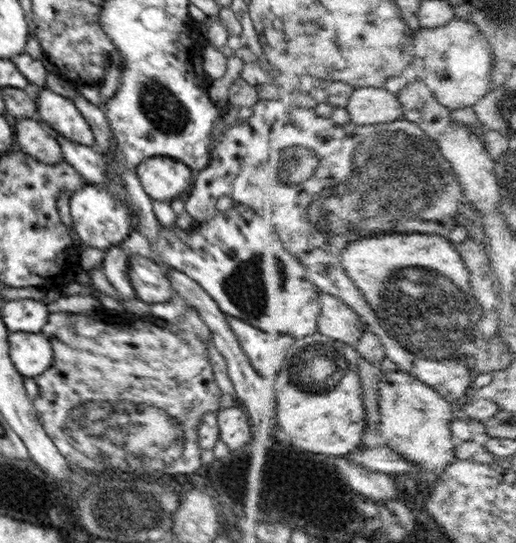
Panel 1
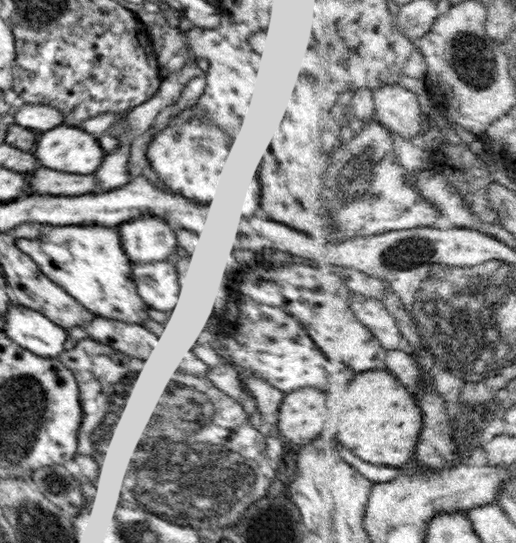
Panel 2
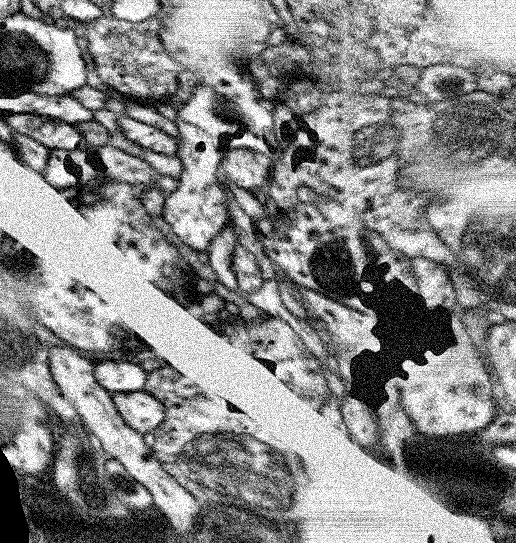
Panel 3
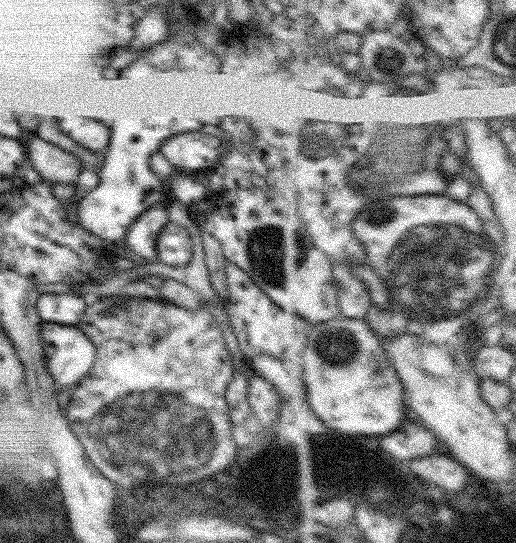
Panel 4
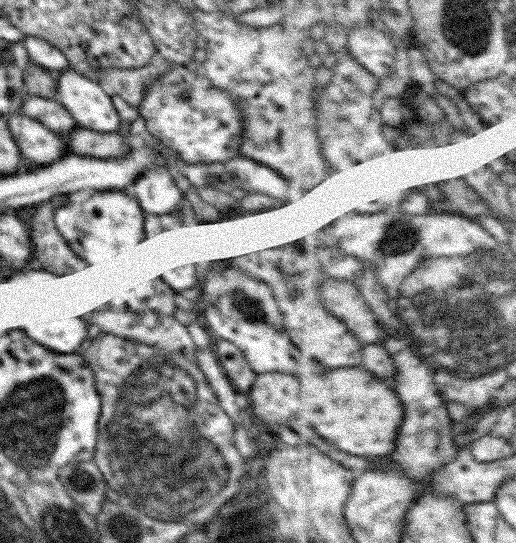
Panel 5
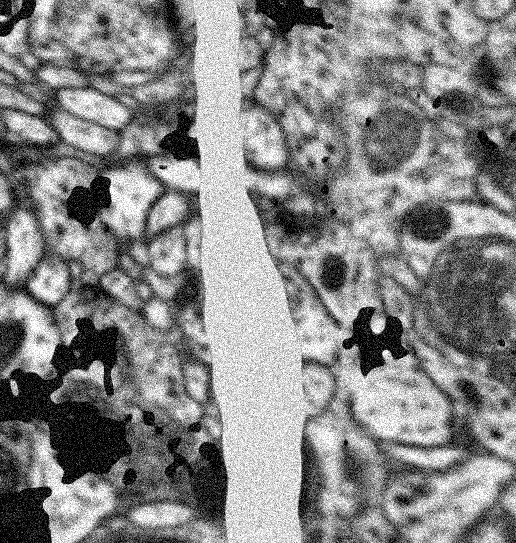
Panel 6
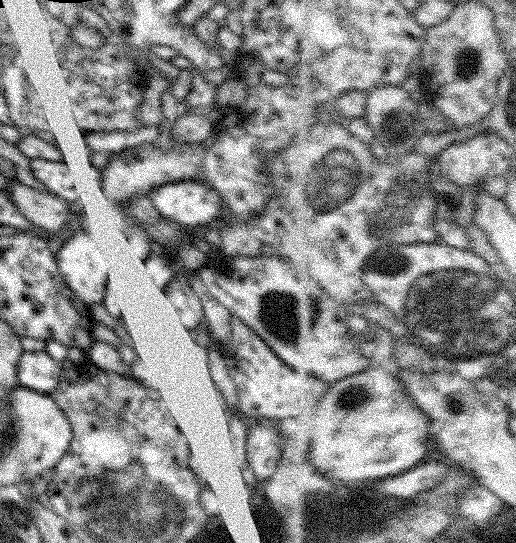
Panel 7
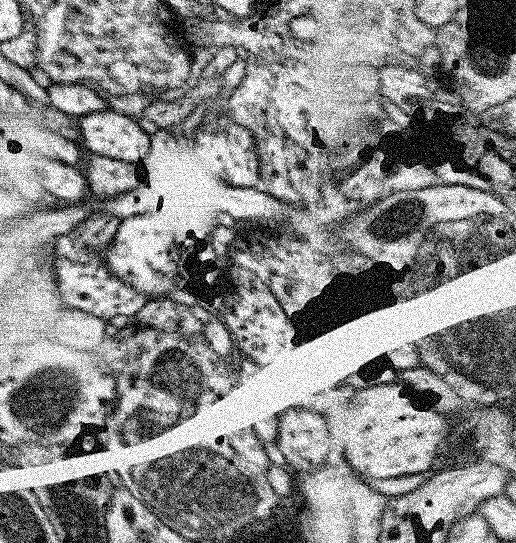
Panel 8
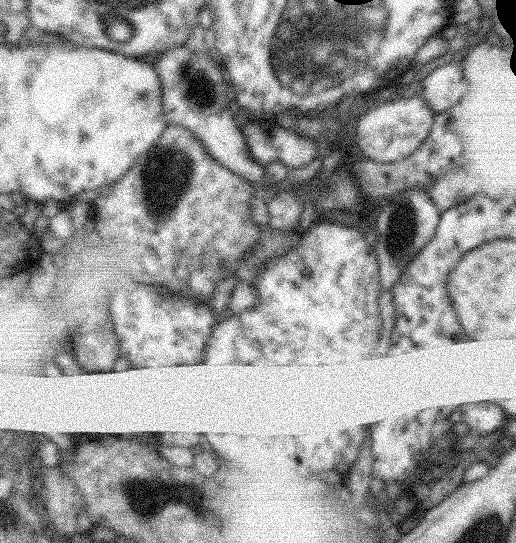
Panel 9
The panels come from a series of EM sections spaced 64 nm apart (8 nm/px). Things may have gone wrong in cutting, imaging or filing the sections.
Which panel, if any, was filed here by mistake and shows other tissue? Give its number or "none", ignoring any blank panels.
9

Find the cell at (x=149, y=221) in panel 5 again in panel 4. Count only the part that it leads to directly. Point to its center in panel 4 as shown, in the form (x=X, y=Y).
(x=175, y=244)

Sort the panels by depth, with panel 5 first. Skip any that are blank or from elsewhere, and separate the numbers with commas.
5, 2, 8, 6, 7, 4, 3, 1

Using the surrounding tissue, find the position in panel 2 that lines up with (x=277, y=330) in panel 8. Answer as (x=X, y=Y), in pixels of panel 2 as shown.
(x=301, y=358)

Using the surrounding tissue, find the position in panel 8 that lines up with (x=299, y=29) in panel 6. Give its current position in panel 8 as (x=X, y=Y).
(x=273, y=55)

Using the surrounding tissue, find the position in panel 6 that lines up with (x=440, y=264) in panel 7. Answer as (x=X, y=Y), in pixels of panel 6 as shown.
(x=477, y=230)

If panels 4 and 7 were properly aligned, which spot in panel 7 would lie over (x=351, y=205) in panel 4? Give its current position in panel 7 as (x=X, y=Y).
(x=364, y=258)

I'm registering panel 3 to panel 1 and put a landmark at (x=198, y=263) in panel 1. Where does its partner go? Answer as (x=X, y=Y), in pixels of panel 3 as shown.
(x=283, y=246)

